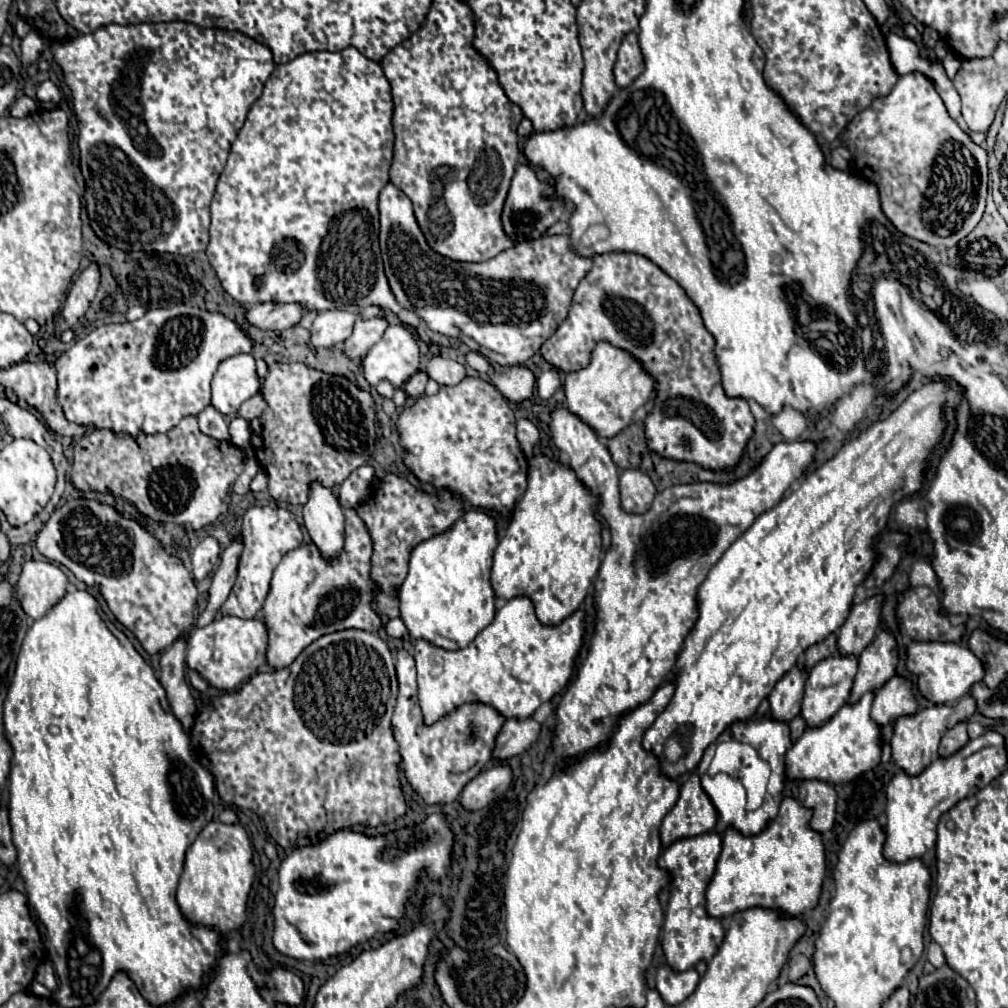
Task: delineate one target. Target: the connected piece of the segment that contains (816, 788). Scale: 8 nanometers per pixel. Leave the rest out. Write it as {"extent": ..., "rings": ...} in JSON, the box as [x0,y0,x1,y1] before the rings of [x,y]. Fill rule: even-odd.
{"extent":[798,781,836,833],"rings":[[[800,781],[798,783],[798,801],[804,807],[810,807],[814,811],[812,815],[812,829],[818,833],[824,833],[832,829],[834,815],[836,815],[836,791],[826,781]]]}

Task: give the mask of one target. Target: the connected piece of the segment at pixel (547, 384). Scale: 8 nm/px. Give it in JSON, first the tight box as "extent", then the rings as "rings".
{"extent":[538,369,560,399],"rings":[[[548,369],[538,377],[538,393],[542,399],[550,399],[558,387],[560,387],[560,373],[556,369]]]}

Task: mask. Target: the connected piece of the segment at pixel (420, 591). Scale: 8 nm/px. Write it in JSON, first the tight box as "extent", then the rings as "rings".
{"extent":[400,509,496,649],"rings":[[[470,509],[450,529],[422,541],[412,551],[410,571],[400,587],[400,613],[410,631],[410,637],[428,639],[444,649],[462,649],[478,635],[478,631],[490,625],[496,615],[496,595],[490,585],[492,553],[496,545],[496,519],[480,509]]]}

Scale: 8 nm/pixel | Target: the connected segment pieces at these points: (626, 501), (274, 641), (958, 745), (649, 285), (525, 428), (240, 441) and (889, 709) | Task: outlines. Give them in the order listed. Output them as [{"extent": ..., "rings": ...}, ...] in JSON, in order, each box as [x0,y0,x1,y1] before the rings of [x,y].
[{"extent":[620,469,654,513],"rings":[[[626,469],[620,475],[620,505],[626,513],[646,513],[654,501],[652,479],[638,469]]]},{"extent":[262,509,384,669],"rings":[[[346,509],[344,515],[346,515],[346,541],[338,557],[324,559],[318,553],[318,547],[314,543],[308,543],[286,553],[282,563],[274,571],[270,593],[262,607],[262,619],[268,627],[268,655],[266,657],[268,657],[268,665],[274,669],[288,667],[304,651],[304,647],[308,647],[322,635],[328,635],[334,631],[346,631],[346,629],[362,629],[362,631],[378,633],[384,627],[380,615],[374,609],[374,593],[378,591],[378,585],[370,577],[372,537],[366,529],[366,523],[358,517],[356,509]]]},{"extent":[938,721,968,757],"rings":[[[962,721],[942,735],[938,753],[940,753],[940,757],[948,757],[948,755],[956,753],[958,749],[962,749],[966,743],[968,743],[968,733],[966,733],[966,723]]]},{"extent":[542,251,754,469],"rings":[[[622,251],[594,255],[594,267],[578,283],[566,321],[542,345],[542,357],[560,371],[578,371],[588,365],[590,353],[598,341],[610,341],[612,345],[632,353],[658,383],[654,407],[646,417],[646,441],[652,451],[668,459],[692,461],[706,469],[736,467],[750,435],[754,433],[754,417],[750,407],[740,397],[726,397],[718,361],[714,357],[716,341],[704,327],[698,307],[690,301],[686,291],[648,257]]]},{"extent":[516,419,539,457],"rings":[[[520,419],[516,423],[516,437],[518,437],[518,443],[520,443],[520,449],[526,457],[532,457],[532,449],[539,441],[539,429],[536,429],[536,425],[528,419]]]},{"extent":[228,417,250,447],"rings":[[[234,417],[228,423],[228,433],[236,447],[250,447],[250,421],[244,417]]]},{"extent":[872,675,918,725],"rings":[[[894,675],[888,679],[874,697],[872,719],[878,725],[894,723],[902,715],[912,715],[918,711],[918,703],[912,691],[912,683],[906,677]]]}]

